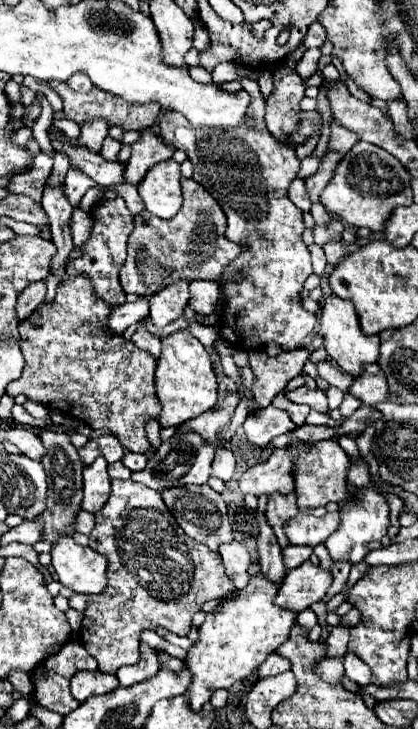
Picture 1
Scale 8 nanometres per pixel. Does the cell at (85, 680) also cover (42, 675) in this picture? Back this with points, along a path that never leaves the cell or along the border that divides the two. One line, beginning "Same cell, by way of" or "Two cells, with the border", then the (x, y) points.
Two cells, with the border (80, 703), (73, 696), (73, 694), (71, 694), (71, 678), (73, 678), (73, 676), (77, 672), (80, 672), (81, 670), (98, 669)

